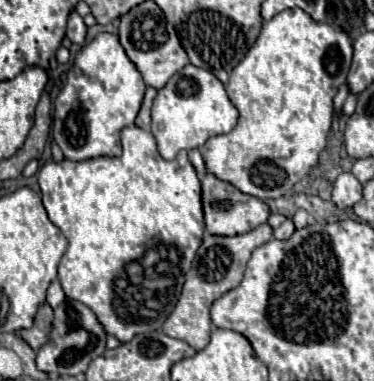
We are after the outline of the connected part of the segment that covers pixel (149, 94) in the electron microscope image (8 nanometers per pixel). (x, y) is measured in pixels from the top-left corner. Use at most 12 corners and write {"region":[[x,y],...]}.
{"region":[[146,88],[146,96],[136,124],[150,130],[150,106],[156,96],[154,88]]}

